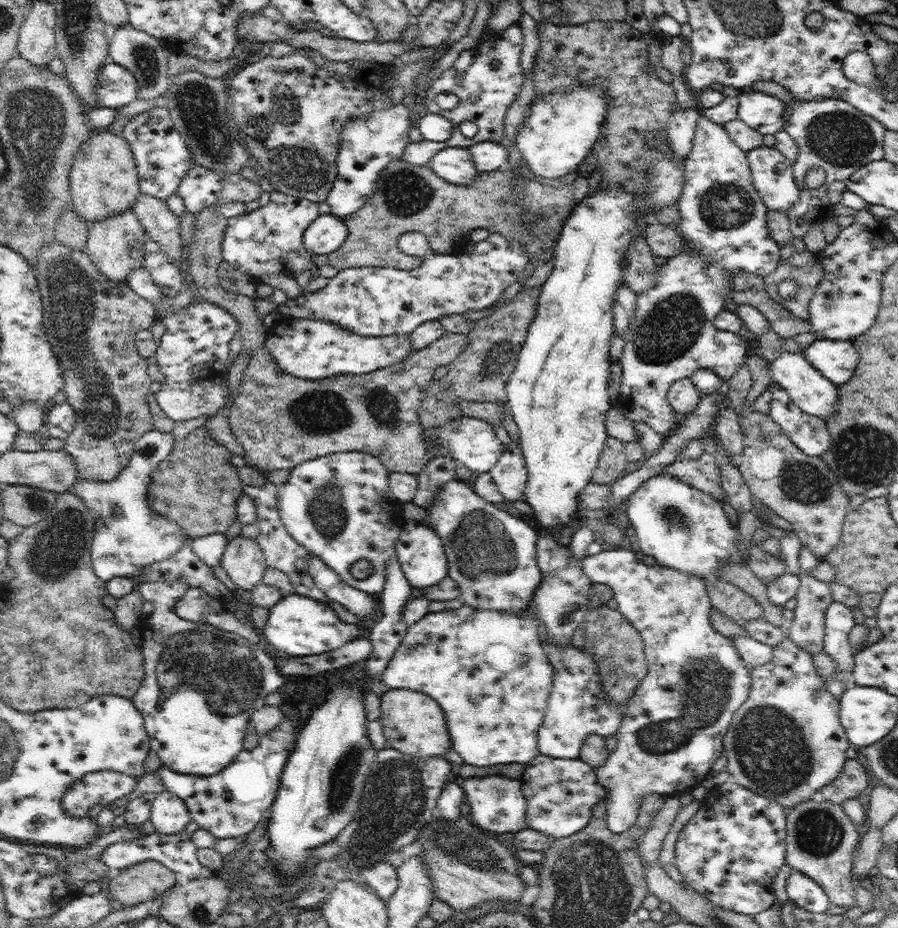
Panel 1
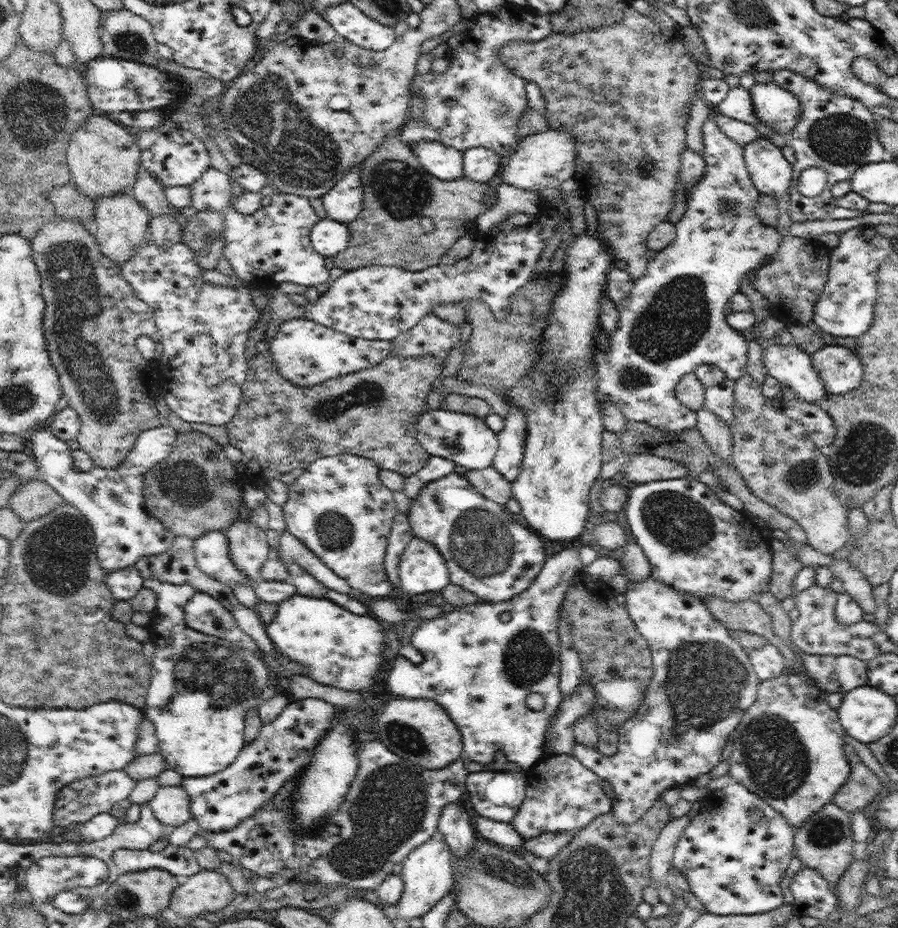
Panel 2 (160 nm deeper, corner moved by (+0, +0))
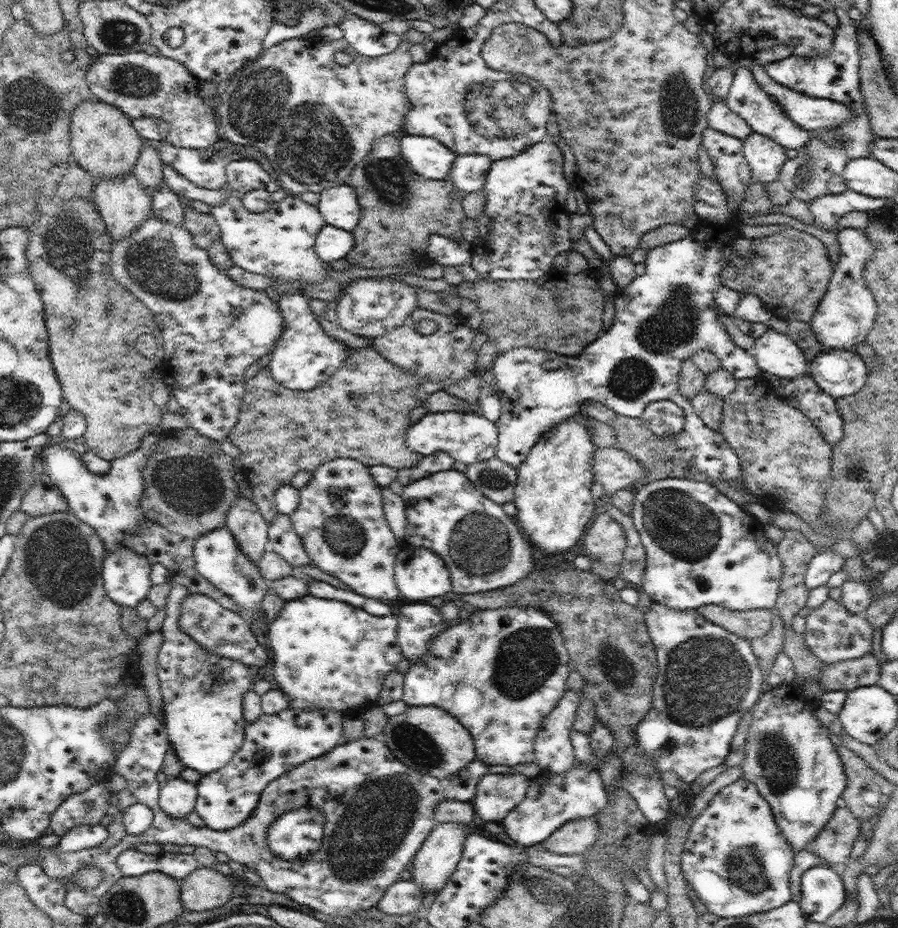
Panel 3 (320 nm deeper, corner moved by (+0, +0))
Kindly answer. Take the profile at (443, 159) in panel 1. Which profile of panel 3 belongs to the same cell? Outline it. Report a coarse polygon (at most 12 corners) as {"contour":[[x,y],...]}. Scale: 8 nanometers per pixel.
{"contour":[[406,135],[401,153],[423,179],[443,181],[456,154],[432,137]]}

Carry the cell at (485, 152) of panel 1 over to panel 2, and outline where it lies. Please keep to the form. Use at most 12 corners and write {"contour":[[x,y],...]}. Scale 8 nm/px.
{"contour":[[493,150],[463,152],[463,176],[486,183],[499,172]]}

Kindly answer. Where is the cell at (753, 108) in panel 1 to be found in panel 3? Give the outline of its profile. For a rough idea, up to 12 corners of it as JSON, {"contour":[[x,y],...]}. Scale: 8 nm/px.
{"contour":[[754,56],[757,83],[808,132],[836,129],[853,112],[841,102],[809,97],[772,80]]}

